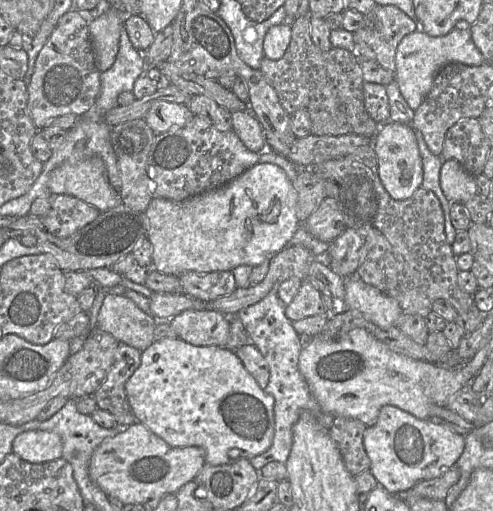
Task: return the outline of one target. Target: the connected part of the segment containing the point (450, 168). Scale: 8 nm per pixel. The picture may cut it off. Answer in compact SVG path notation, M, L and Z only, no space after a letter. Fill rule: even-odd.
M454 159L443 162L440 169L440 185L450 203L464 204L477 194L475 176Z

